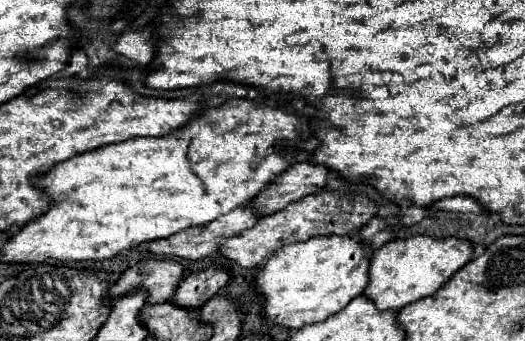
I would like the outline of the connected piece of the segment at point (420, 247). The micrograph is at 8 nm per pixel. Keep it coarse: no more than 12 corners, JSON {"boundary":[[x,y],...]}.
{"boundary":[[425,234],[373,252],[369,296],[401,310],[467,262],[471,240]]}

